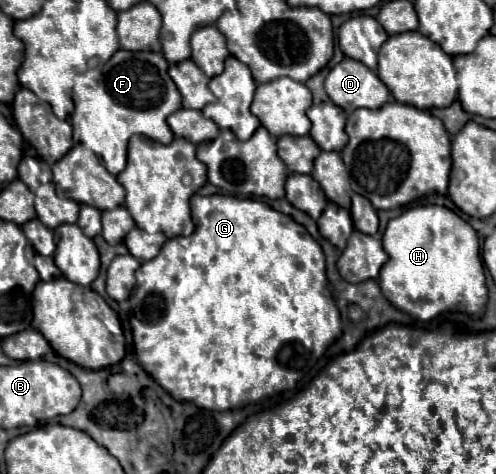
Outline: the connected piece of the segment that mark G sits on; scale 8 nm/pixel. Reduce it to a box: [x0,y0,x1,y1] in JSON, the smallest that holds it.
[130,196,342,410]

